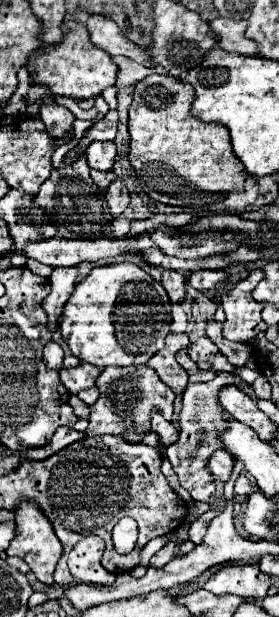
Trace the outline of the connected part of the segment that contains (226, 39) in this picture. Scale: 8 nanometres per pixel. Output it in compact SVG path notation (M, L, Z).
M215 18L209 22L209 26L221 36L219 48L225 52L235 52L235 54L245 54L245 56L257 56L257 44L249 38L245 38L247 30L247 20L229 20L229 18Z

